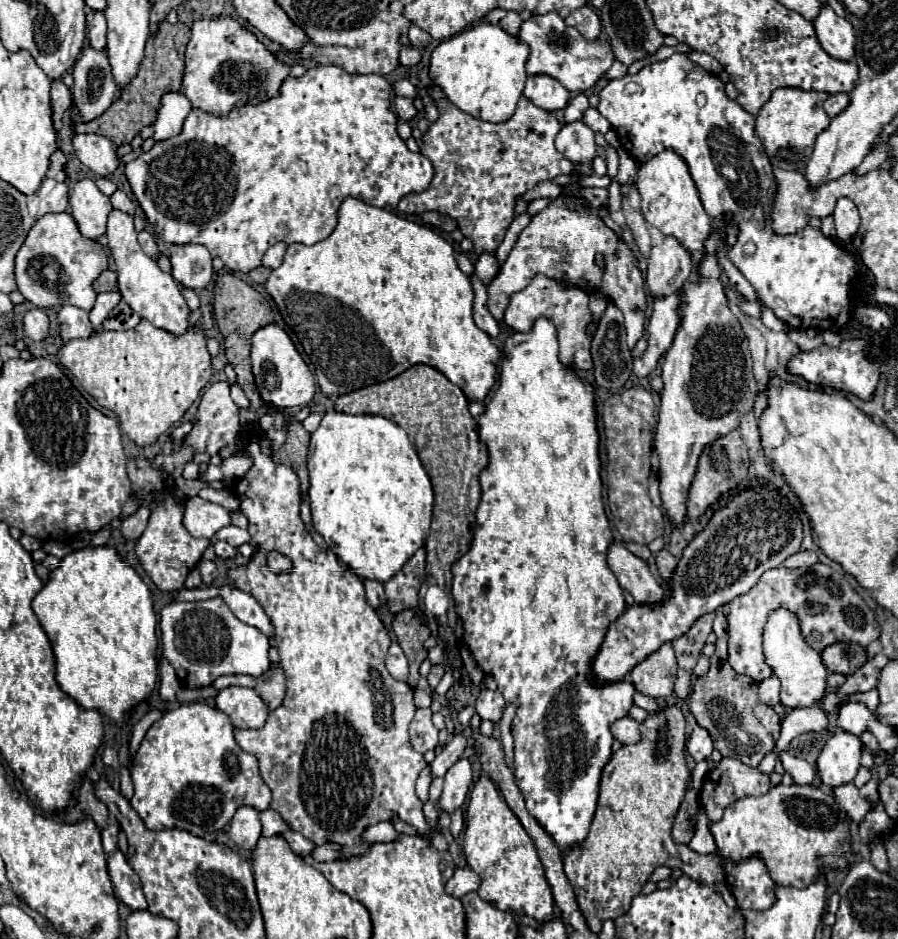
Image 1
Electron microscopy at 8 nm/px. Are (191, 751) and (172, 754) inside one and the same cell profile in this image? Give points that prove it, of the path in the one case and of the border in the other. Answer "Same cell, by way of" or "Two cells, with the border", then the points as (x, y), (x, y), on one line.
Same cell, by way of (176, 767), (170, 756)

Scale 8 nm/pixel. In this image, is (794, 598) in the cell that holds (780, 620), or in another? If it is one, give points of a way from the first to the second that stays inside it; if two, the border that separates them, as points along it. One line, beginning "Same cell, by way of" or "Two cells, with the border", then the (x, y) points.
Two cells, with the border (763, 642), (766, 622), (770, 614), (780, 608), (788, 609), (791, 613), (797, 615), (799, 618), (799, 629), (803, 637)

